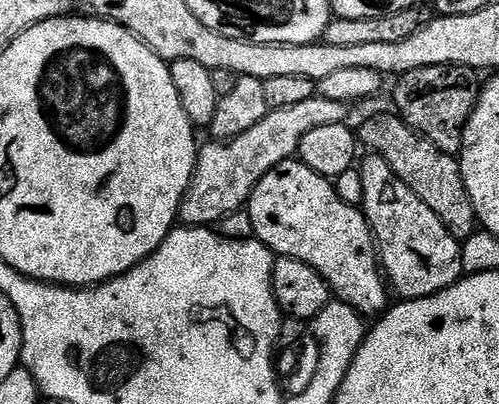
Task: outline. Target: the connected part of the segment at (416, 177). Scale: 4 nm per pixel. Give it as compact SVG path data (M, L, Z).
M397 115L374 117L371 121L364 122L362 133L360 129L360 141L367 150L379 153L388 167L396 171L398 178L408 183L408 187L416 191L418 198L428 203L432 211L436 211L451 235L465 239L476 232L478 216L462 178L462 167L457 156L437 149L427 137L420 136Z

